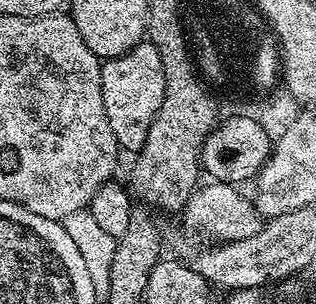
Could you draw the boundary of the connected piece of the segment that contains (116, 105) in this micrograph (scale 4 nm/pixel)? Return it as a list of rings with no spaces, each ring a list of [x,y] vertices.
[[[143,42],[131,52],[109,57],[102,64],[102,93],[104,110],[108,114],[108,126],[112,126],[112,134],[119,149],[123,153],[137,154],[148,138],[148,129],[152,126],[152,118],[156,118],[156,110],[160,110],[160,102],[164,102],[164,66],[160,63],[160,54],[156,51],[156,46]]]

